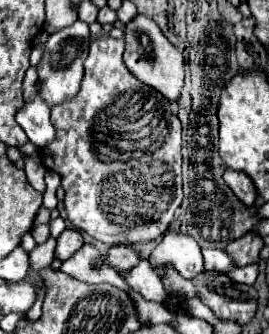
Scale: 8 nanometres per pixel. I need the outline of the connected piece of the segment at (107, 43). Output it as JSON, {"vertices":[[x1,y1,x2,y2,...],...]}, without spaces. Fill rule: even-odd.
{"vertices":[[100,34,92,40,90,44,90,54,86,58,86,66,84,66,84,80,82,80,82,88,78,92,78,96,70,102,64,102,62,106,54,106,52,108,52,124,58,132,58,138,50,144,46,144,42,148,42,158,44,158,44,166,50,170,56,170,62,178,62,188,66,192,64,196,64,208,68,214,68,220,72,222,72,226,76,226,78,230,90,234,94,240,106,242,106,244,116,244,116,242,140,242,140,240,154,240,160,234,164,234,170,226,170,222,174,220,174,212,176,208,182,204,182,124,178,120,178,116,172,112,172,102,168,98,164,98,162,94,158,94,158,90,146,86,144,82,140,82,122,62,122,52,124,52,124,40,114,40,108,34]]}

